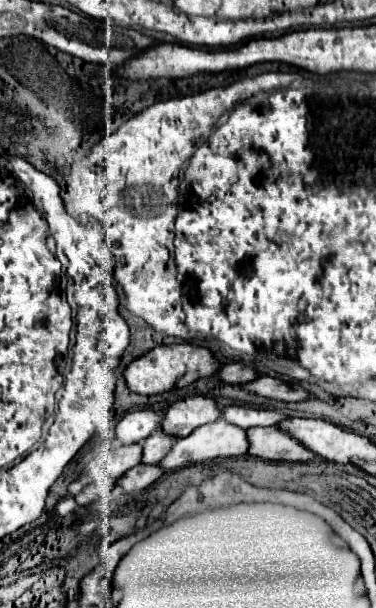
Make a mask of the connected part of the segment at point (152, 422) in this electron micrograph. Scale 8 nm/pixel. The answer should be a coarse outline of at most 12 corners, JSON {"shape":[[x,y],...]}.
{"shape":[[150,410],[118,420],[122,444],[138,444],[158,428],[162,416]]}

